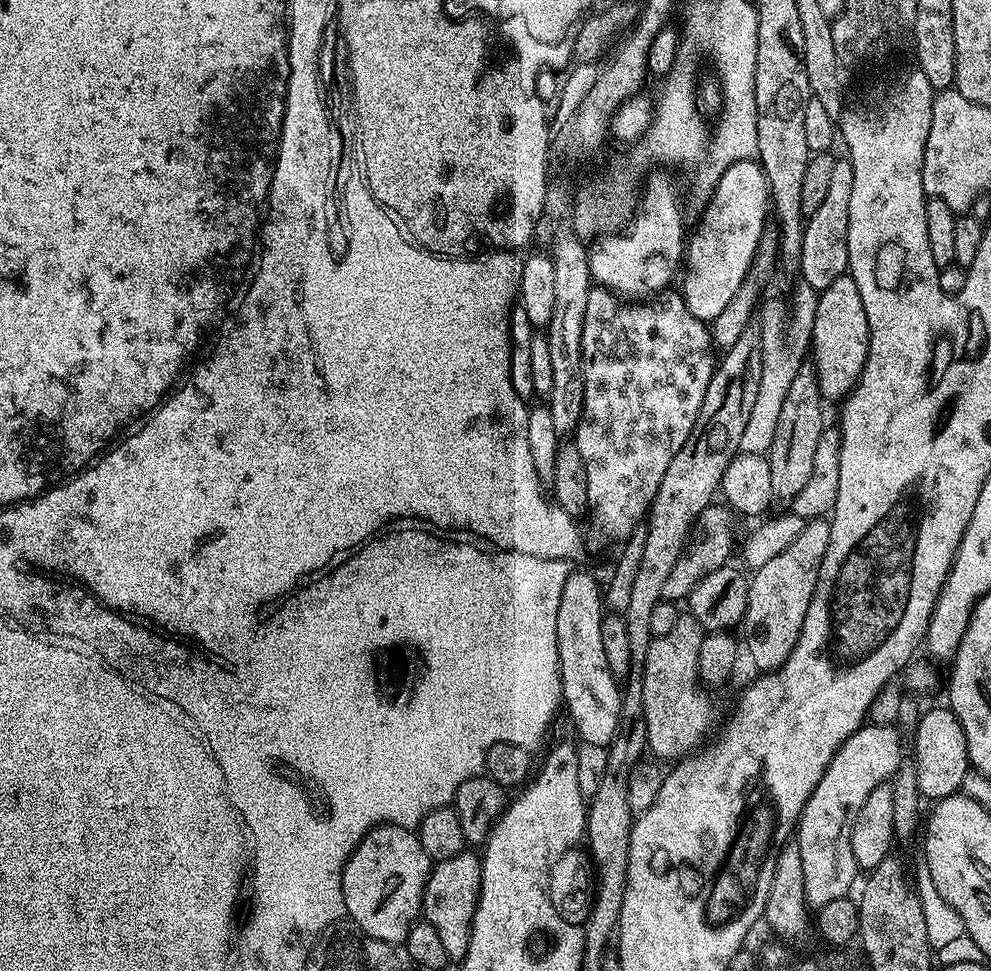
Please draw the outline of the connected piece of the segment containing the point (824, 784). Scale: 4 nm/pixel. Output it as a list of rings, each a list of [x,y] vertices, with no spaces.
[[[868,722],[850,734],[833,754],[802,810],[794,833],[794,842],[800,848],[802,858],[802,882],[809,909],[819,910],[826,902],[834,902],[834,898],[851,893],[852,883],[858,875],[854,853],[850,851],[854,818],[858,818],[858,810],[862,810],[866,798],[870,798],[870,790],[891,781],[899,770],[905,750],[895,726]]]

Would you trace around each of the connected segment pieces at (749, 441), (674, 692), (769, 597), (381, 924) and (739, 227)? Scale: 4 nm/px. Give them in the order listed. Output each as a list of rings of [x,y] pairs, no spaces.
[[[800,282],[797,285],[796,293],[792,296],[792,325],[788,328],[788,348],[784,345],[784,332],[780,329],[784,324],[783,318],[772,308],[764,312],[764,324],[762,323],[760,328],[764,367],[761,370],[761,384],[758,386],[757,398],[754,406],[751,407],[746,430],[742,433],[739,449],[741,453],[749,452],[760,456],[768,453],[774,442],[774,429],[778,427],[778,413],[782,411],[786,390],[790,390],[790,382],[794,382],[794,374],[798,374],[802,361],[809,353],[818,293],[806,283]]]
[[[681,614],[669,632],[655,637],[646,650],[642,706],[646,710],[647,751],[651,755],[653,752],[657,761],[679,762],[693,755],[709,739],[708,731],[716,720],[716,708],[710,701],[704,700],[705,689],[698,670],[698,646],[702,646],[705,635],[704,629],[691,614]]]
[[[824,518],[807,521],[798,538],[794,538],[782,554],[777,554],[771,562],[766,562],[766,566],[751,573],[746,614],[742,621],[742,644],[748,647],[749,658],[760,670],[775,670],[790,658],[806,618],[806,610],[810,610],[810,598],[814,598],[822,558],[826,558],[829,546],[829,521]]]
[[[379,824],[370,829],[362,838],[362,842],[350,854],[344,863],[342,874],[342,894],[344,895],[343,911],[347,919],[360,928],[370,938],[378,938],[393,946],[403,945],[408,936],[410,926],[416,923],[421,915],[420,903],[424,897],[424,887],[428,875],[432,872],[434,861],[422,850],[419,835],[411,828],[400,828],[397,824]]]
[[[743,160],[734,162],[716,180],[712,187],[712,195],[703,205],[704,213],[696,224],[696,229],[691,229],[686,240],[686,255],[682,261],[682,280],[684,288],[682,295],[690,314],[694,318],[710,322],[730,306],[734,294],[738,294],[738,286],[742,286],[742,278],[750,268],[750,262],[757,250],[757,242],[762,238],[766,227],[766,216],[770,214],[770,197],[768,195],[768,179],[761,170],[756,160]]]

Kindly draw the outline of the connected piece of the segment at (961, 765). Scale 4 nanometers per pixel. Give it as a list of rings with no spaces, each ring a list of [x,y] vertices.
[[[941,706],[941,708],[932,708],[929,712],[927,709],[921,715],[914,750],[916,750],[914,761],[918,790],[925,801],[939,802],[961,791],[963,778],[970,771],[970,765],[966,750],[966,736],[951,708]]]

